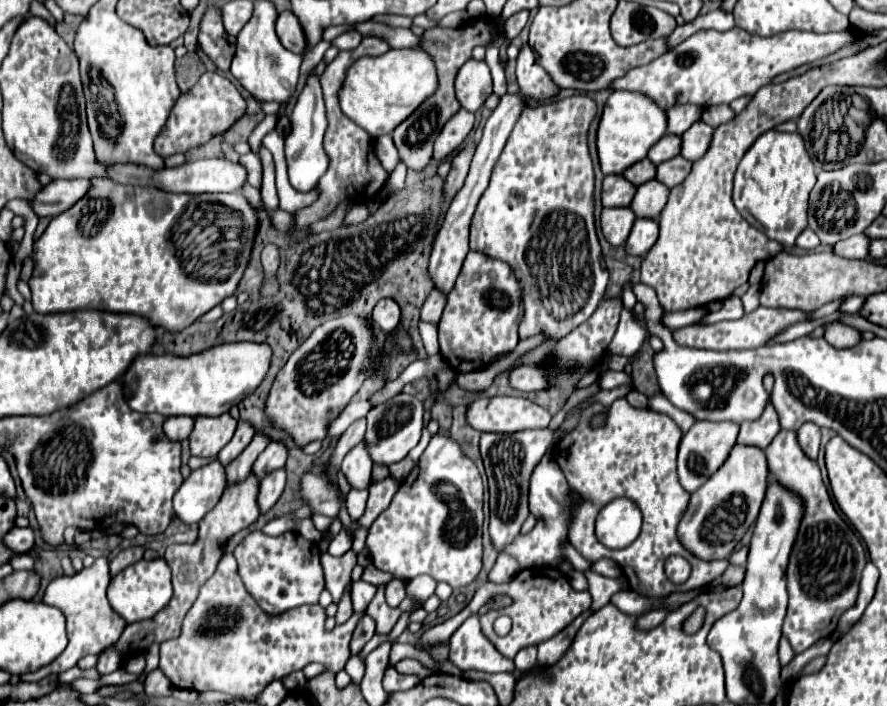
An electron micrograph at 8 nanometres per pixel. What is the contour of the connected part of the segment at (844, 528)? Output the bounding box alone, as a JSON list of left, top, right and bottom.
[764,431,866,653]

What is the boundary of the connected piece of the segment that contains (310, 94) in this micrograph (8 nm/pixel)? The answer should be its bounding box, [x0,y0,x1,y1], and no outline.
[286,69,330,191]

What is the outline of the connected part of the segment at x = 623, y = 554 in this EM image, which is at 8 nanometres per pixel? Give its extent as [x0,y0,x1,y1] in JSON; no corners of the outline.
[554,399,728,597]

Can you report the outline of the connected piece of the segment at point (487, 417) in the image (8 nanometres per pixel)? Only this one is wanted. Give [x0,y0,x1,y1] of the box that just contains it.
[466,397,552,433]

